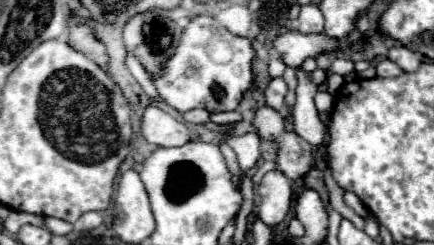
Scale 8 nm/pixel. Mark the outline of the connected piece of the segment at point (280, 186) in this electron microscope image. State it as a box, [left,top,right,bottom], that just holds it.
[258,170,292,228]

